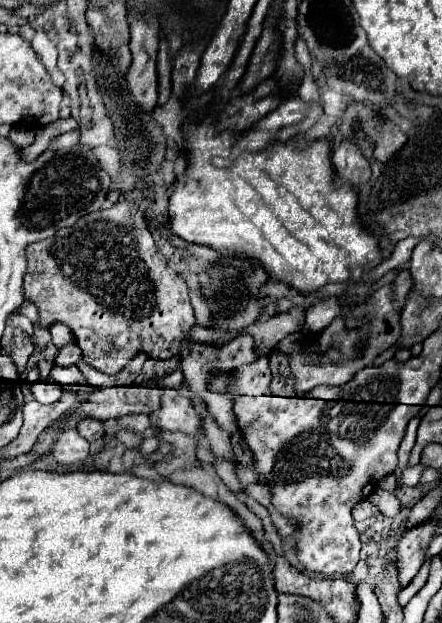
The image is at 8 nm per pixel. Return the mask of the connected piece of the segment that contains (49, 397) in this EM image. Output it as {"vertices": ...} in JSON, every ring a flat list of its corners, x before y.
{"vertices":[[34,382,32,394,40,404,52,404,62,396,62,386,56,382]]}

